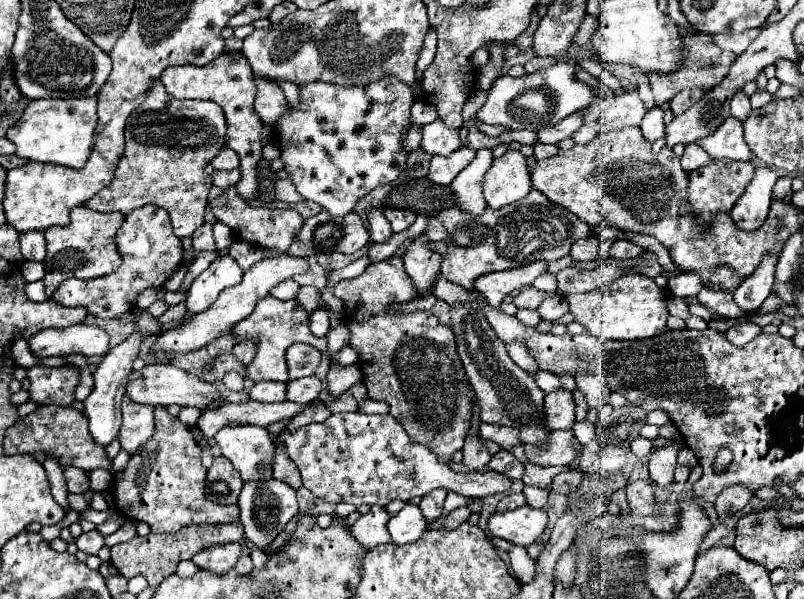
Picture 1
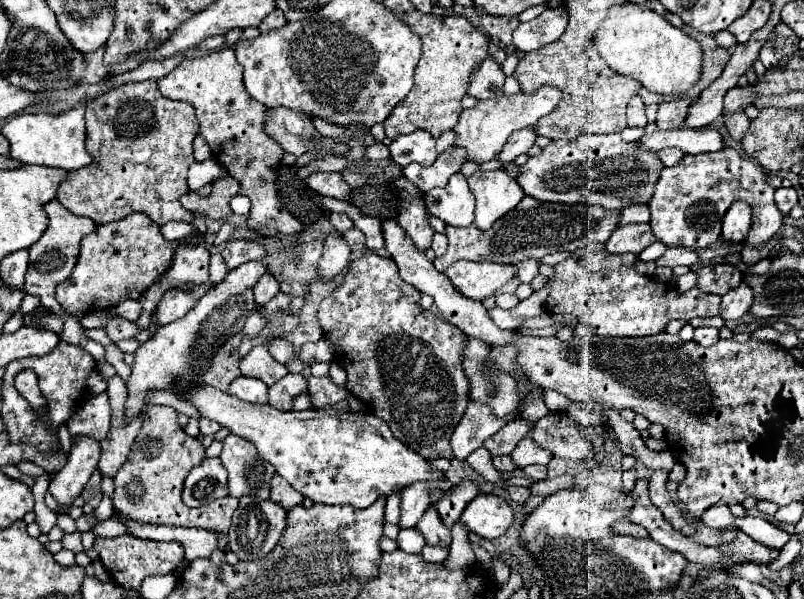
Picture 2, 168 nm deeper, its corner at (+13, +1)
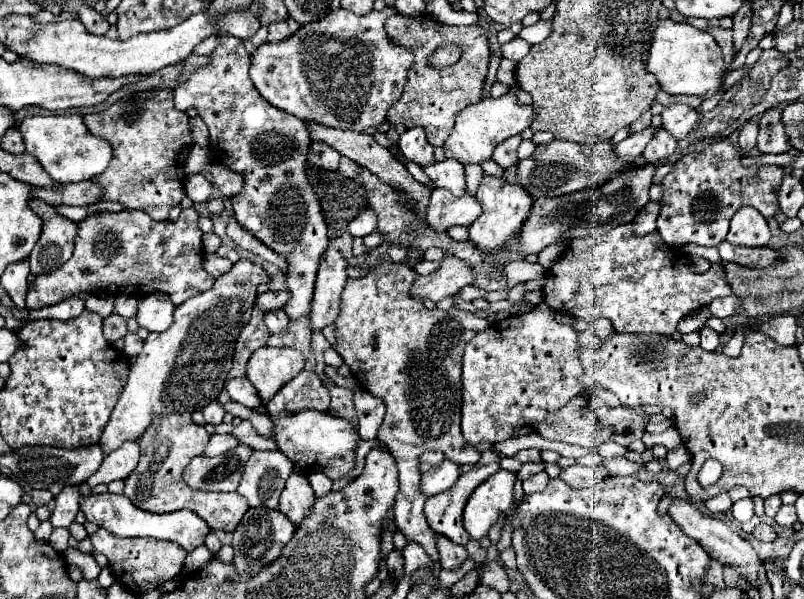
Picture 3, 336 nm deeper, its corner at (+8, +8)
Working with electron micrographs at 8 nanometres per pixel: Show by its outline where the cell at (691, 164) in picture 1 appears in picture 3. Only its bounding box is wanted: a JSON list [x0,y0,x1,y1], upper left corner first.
[642,129,678,163]

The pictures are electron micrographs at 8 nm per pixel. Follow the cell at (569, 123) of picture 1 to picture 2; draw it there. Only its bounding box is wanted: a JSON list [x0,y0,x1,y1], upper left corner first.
[499,128,537,164]

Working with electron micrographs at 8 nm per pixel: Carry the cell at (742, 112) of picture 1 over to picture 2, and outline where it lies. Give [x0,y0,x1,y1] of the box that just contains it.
[721,112,749,142]

